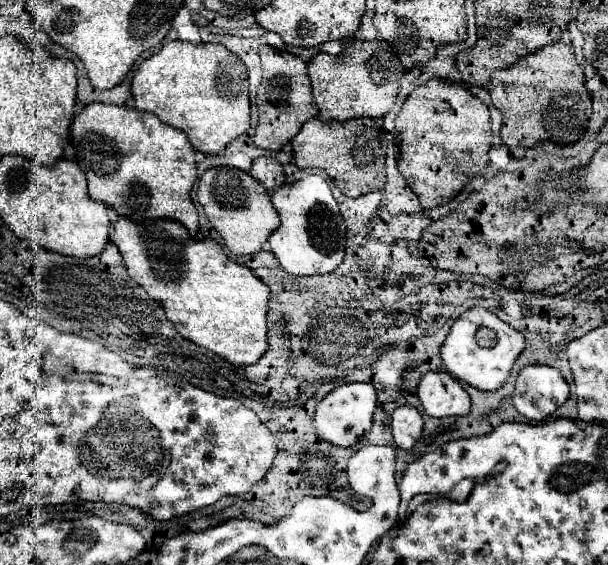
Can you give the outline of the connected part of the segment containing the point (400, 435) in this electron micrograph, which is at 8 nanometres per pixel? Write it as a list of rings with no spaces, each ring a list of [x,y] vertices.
[[[402,405],[392,413],[392,435],[400,449],[410,449],[422,435],[422,415],[416,407]]]

